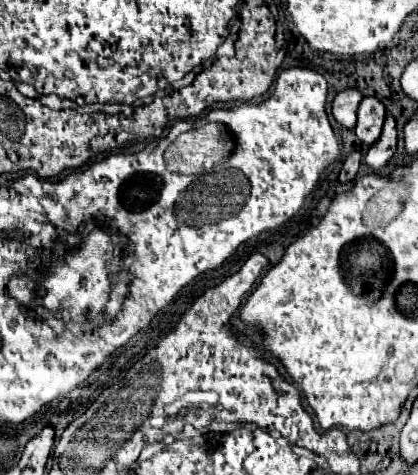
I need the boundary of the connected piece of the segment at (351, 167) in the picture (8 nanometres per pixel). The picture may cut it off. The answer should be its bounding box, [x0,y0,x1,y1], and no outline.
[339,153,361,183]

